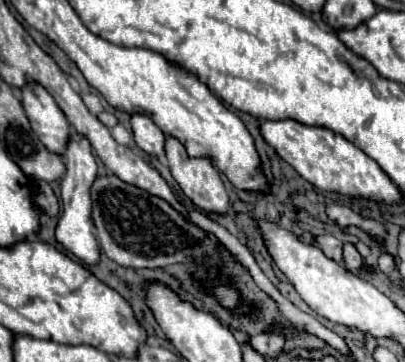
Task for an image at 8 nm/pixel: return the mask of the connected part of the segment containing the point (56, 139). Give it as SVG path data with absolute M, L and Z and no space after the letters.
M27 83L21 87L21 103L25 115L41 139L41 143L55 153L63 153L67 139L71 135L67 117L55 103L55 99L47 93L47 89L39 83Z

